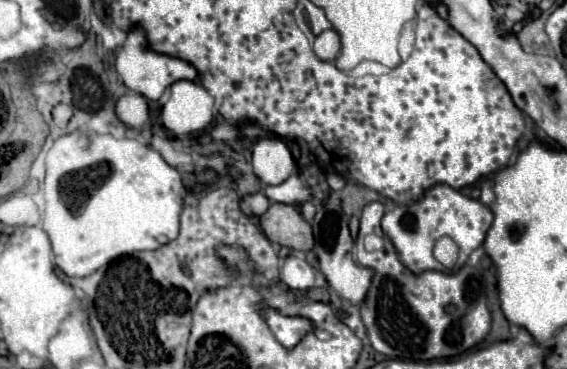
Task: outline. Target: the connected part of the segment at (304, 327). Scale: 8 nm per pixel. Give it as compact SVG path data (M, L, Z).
M262 307L260 315L266 319L270 331L278 339L284 349L292 349L300 343L300 339L312 331L312 321L300 315L284 315L278 309Z

